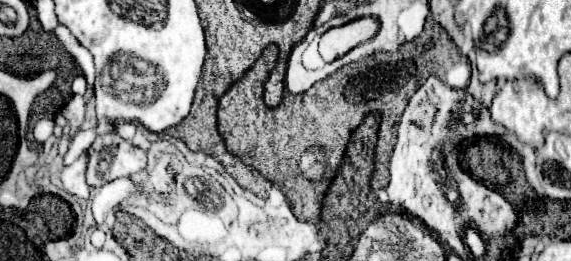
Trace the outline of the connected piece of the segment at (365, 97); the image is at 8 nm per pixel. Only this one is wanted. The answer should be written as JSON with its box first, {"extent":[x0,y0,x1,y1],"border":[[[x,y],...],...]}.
{"extent":[217,17,471,223],"border":[[[429,17],[419,39],[403,45],[397,53],[387,55],[389,63],[379,65],[375,59],[351,63],[335,75],[315,83],[303,95],[287,94],[287,99],[283,99],[279,107],[271,109],[263,103],[263,85],[267,83],[269,71],[275,67],[277,53],[277,45],[269,45],[257,63],[243,75],[243,79],[233,83],[231,89],[221,97],[217,109],[218,131],[225,139],[227,151],[237,155],[245,165],[251,165],[265,179],[277,185],[285,193],[293,215],[309,223],[319,221],[325,197],[323,193],[327,193],[329,185],[311,183],[301,175],[299,157],[303,151],[313,145],[323,147],[329,165],[327,169],[337,175],[351,133],[359,127],[365,115],[381,111],[381,95],[387,95],[395,89],[397,99],[401,97],[401,101],[407,105],[407,101],[413,97],[413,91],[417,91],[417,87],[421,87],[429,75],[439,77],[453,89],[465,89],[471,77],[469,59],[459,53],[447,31]]]}

